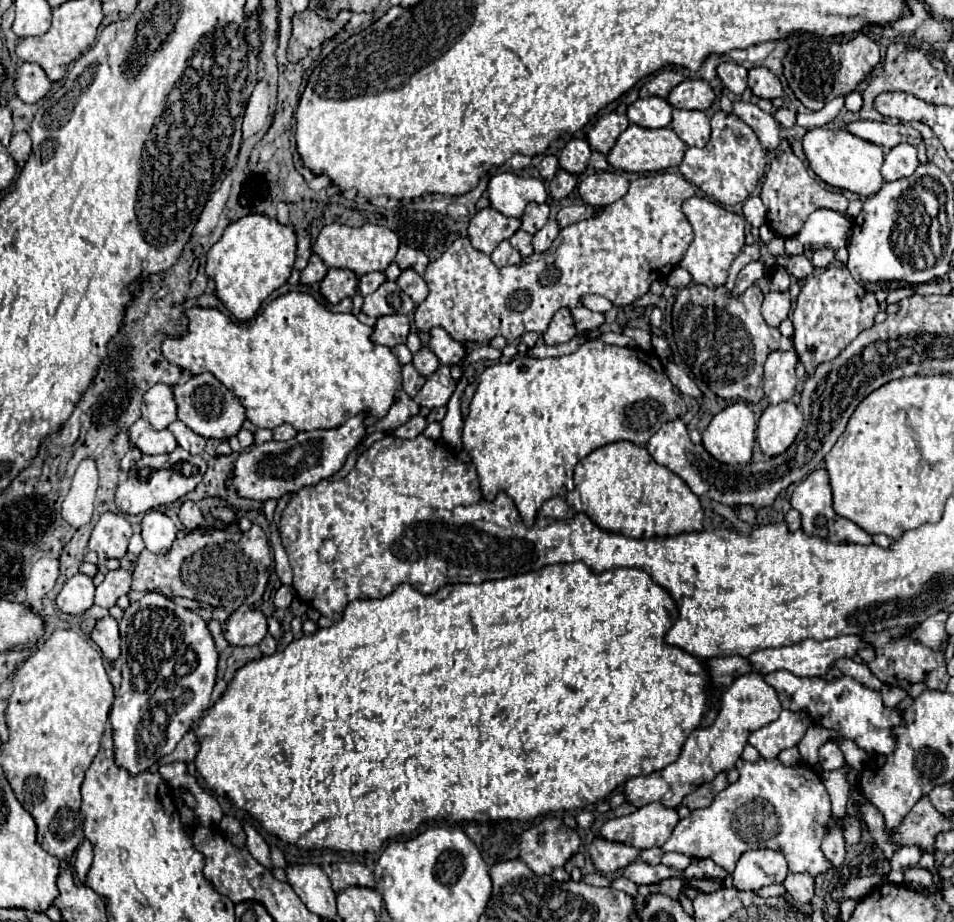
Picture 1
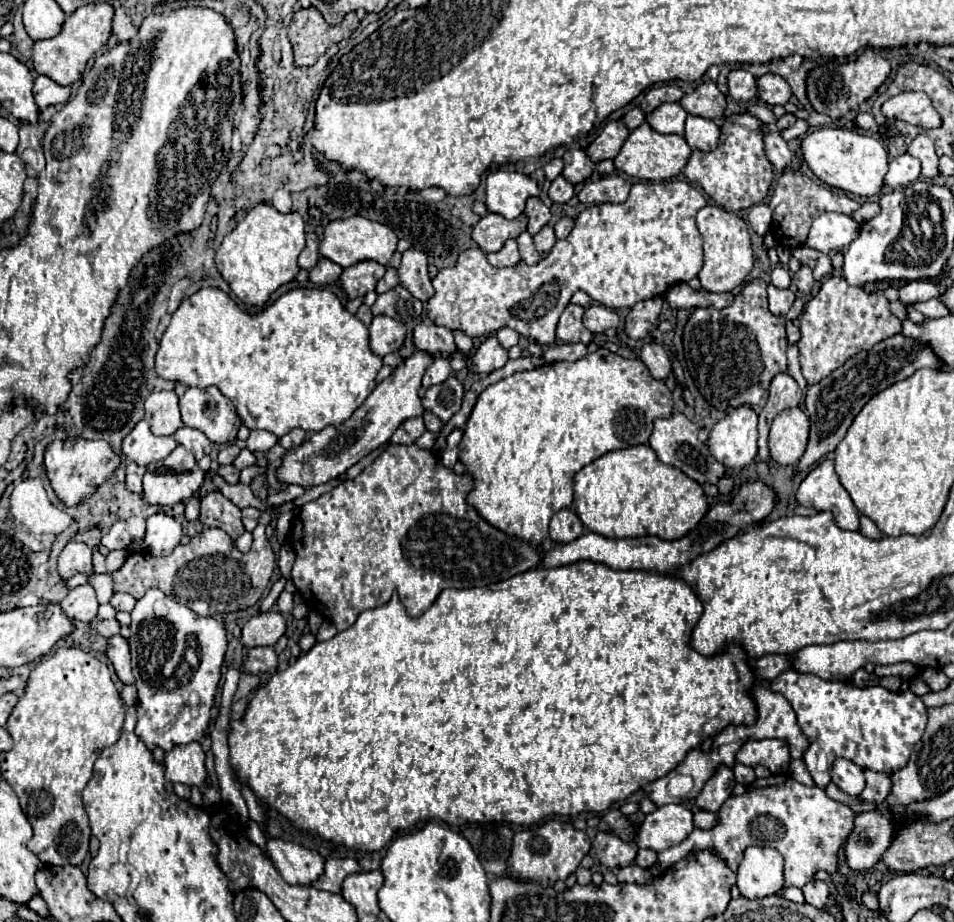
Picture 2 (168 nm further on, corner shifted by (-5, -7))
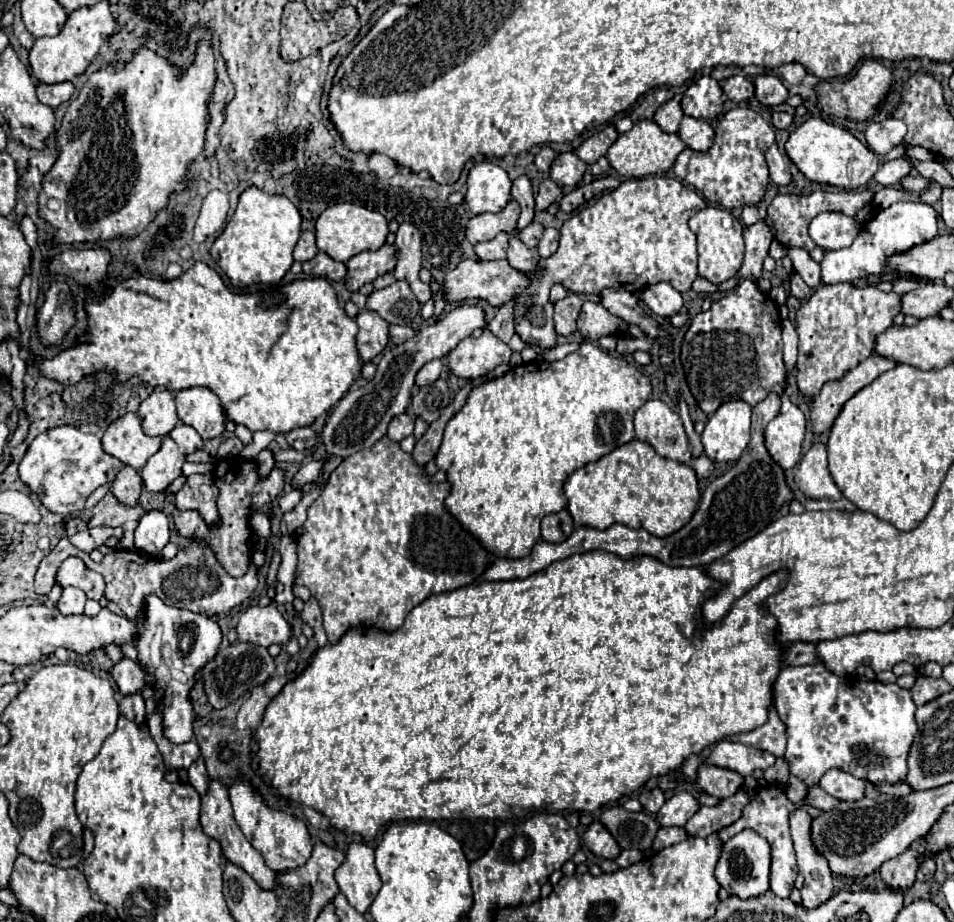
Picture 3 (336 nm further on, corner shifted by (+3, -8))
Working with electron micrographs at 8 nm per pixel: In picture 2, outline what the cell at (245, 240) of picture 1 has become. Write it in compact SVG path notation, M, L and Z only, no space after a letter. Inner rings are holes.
M256 205L220 243L216 267L234 295L246 305L262 307L270 295L298 275L298 255L304 249L304 221L298 213L282 215L272 205Z

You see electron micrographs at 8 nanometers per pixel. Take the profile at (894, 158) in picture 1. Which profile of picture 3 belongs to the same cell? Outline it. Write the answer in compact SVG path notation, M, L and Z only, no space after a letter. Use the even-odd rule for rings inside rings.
M896 158L896 160L884 162L880 170L874 174L874 180L882 186L892 186L892 184L898 184L898 180L908 174L910 174L910 162L906 158Z

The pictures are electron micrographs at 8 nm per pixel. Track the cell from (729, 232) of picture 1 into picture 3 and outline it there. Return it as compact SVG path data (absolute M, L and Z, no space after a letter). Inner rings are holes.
M704 208L690 218L690 230L698 238L698 274L714 284L720 284L732 278L744 262L744 238L742 224L728 210L722 208Z

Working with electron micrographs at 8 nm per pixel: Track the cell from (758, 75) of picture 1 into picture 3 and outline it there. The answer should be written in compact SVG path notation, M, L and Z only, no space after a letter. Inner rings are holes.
M762 74L762 76L758 76L754 80L754 86L756 86L756 98L764 106L778 106L778 104L786 102L786 98L788 98L786 86L774 74Z

